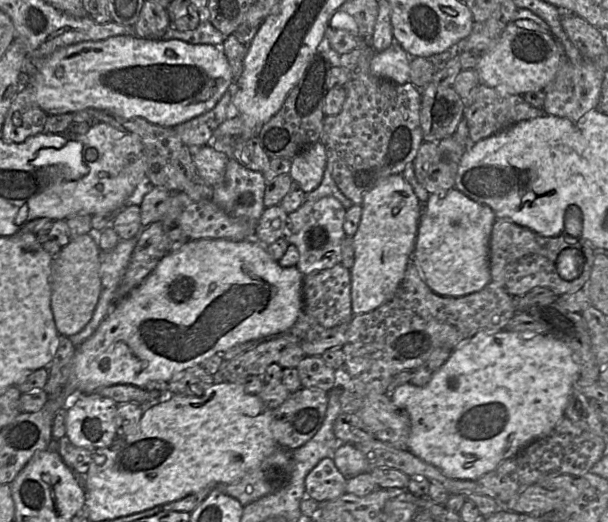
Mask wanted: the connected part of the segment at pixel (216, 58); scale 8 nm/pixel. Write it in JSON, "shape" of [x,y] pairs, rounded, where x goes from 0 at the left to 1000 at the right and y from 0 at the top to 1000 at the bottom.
{"shape":[[[192,67],[164,79],[138,79],[100,90],[66,119],[66,125],[48,159],[54,172],[56,193],[79,220],[122,216],[153,207],[183,215],[202,228],[232,224],[242,232],[268,243],[286,243],[345,213],[363,190],[365,182],[385,167],[385,151],[378,123],[360,88],[344,84],[313,84],[293,75],[235,75],[222,67]]]}

